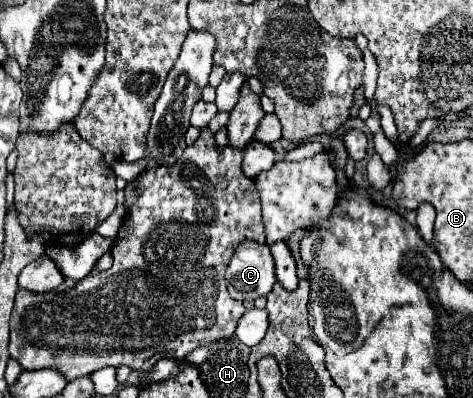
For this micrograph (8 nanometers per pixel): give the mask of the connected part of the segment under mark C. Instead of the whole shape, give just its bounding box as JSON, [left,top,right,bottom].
[226,241,276,301]

